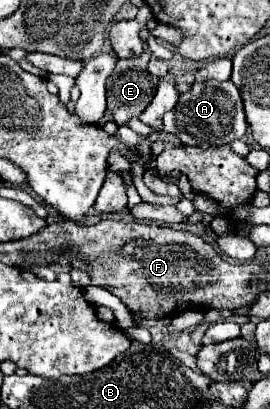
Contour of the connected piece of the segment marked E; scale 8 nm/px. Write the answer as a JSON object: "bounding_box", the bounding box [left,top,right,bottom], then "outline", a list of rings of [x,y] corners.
{"bounding_box":[106,54,158,126],"outline":[[[150,54],[118,60],[114,72],[106,80],[108,112],[118,126],[126,126],[130,118],[138,118],[152,102],[158,78],[148,72]]]}

